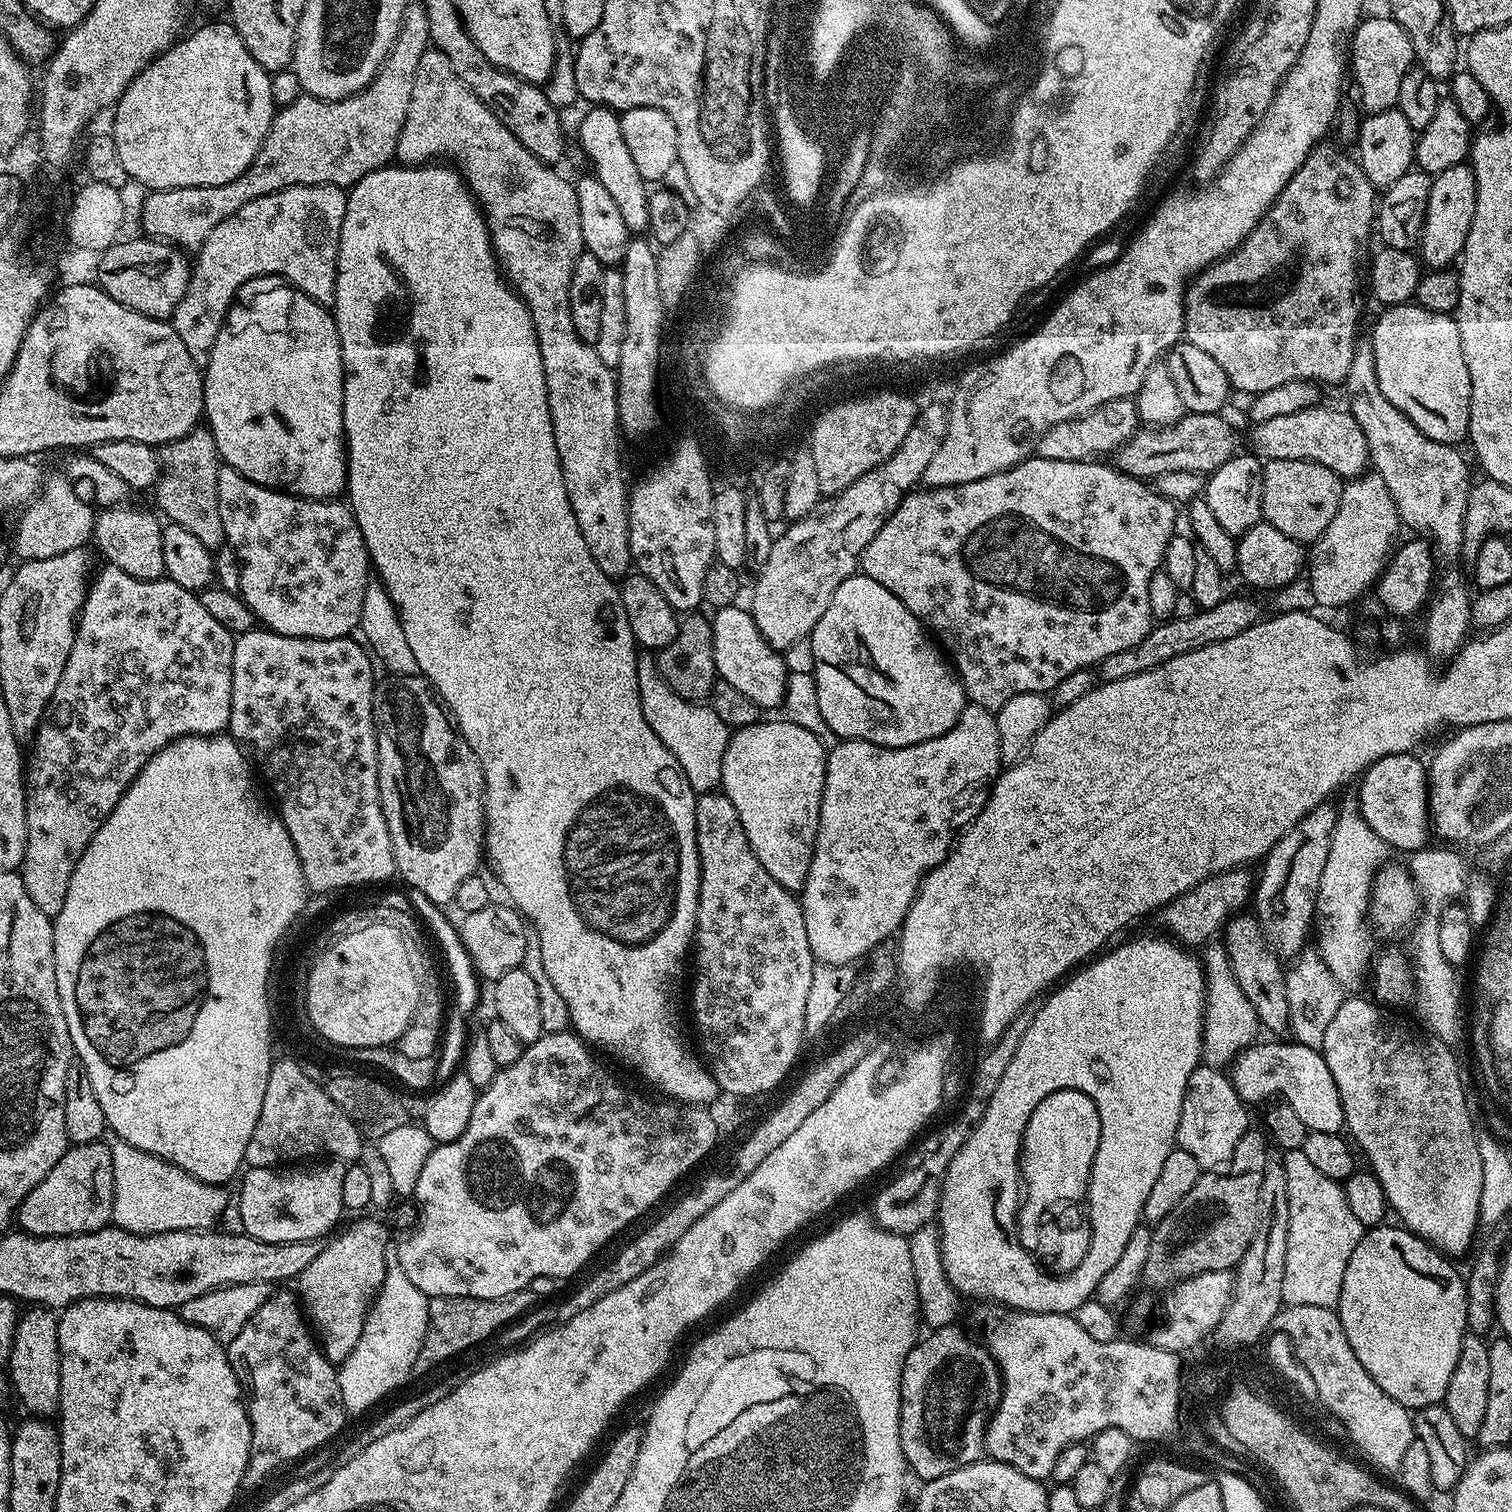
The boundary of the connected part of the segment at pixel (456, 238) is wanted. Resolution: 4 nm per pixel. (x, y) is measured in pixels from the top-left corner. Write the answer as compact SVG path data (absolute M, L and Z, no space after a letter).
M429 162L419 166L381 166L366 174L358 183L352 185L346 202L346 218L342 222L340 235L340 249L336 259L336 302L334 315L336 329L340 339L340 349L344 359L344 438L348 454L348 482L346 485L346 500L352 512L356 515L358 526L362 530L362 538L366 542L366 550L371 567L378 575L379 583L384 585L396 613L400 615L402 630L406 630L406 642L410 642L410 650L414 658L418 658L419 675L431 682L433 688L440 693L444 703L448 705L454 723L460 729L461 736L474 750L484 771L484 850L486 860L492 863L496 876L502 887L508 891L507 899L518 909L525 921L534 929L534 934L540 940L542 962L546 966L546 974L550 974L550 982L554 982L554 990L562 994L562 1002L566 1002L566 1010L570 1021L571 1031L575 1032L585 1044L601 1053L609 1052L620 1060L625 1060L632 1068L637 1068L656 1088L661 1088L665 1097L678 1100L681 1104L711 1105L715 1096L721 1095L720 1088L705 1061L699 1055L688 1049L688 1040L684 1037L684 1024L680 1021L680 987L684 984L684 959L689 959L690 949L696 935L696 907L700 901L700 855L696 845L696 798L697 793L692 791L690 782L686 782L686 774L682 774L682 766L678 766L678 758L662 746L662 742L650 730L650 722L642 714L640 695L638 694L638 645L634 634L630 630L630 622L626 618L626 606L622 606L620 589L617 581L607 576L594 562L594 554L590 554L590 546L586 546L586 538L582 538L582 530L578 526L578 518L574 518L574 510L570 506L570 498L566 490L566 482L562 478L562 466L558 458L558 446L554 438L554 426L550 418L548 405L548 391L546 390L546 374L544 373L544 356L540 353L540 343L536 337L536 327L532 315L524 299L519 296L515 288L508 283L500 261L492 246L492 235L488 232L488 224L484 221L484 214L480 211L475 196L467 183L455 167L444 162Z

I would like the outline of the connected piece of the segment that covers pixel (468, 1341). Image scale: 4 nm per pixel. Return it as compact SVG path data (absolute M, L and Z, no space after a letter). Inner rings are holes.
M525 1290L502 1298L470 1298L469 1296L433 1296L428 1301L428 1329L422 1342L422 1350L416 1359L414 1369L418 1377L439 1366L443 1360L488 1340L499 1328L516 1320L532 1303L537 1303L535 1293Z

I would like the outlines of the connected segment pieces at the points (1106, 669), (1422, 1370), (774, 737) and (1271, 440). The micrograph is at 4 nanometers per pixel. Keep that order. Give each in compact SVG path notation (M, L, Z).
M1229 595L1218 606L1193 611L1193 616L1173 615L1159 621L1138 642L1138 646L1130 646L1130 650L1118 650L1118 654L1110 654L1100 661L1098 671L1099 679L1107 682L1130 678L1134 674L1142 674L1162 662L1170 662L1170 658L1178 658L1178 654L1186 654L1190 650L1198 650L1202 646L1210 646L1214 642L1226 642L1226 638L1234 638L1234 634L1242 634L1251 624L1261 619L1262 612L1252 600L1244 596Z
M1403 1226L1388 1227L1367 1229L1358 1246L1354 1246L1354 1254L1346 1262L1346 1278L1342 1278L1338 1315L1346 1342L1350 1342L1350 1350L1354 1350L1366 1374L1394 1402L1415 1410L1441 1403L1450 1386L1450 1374L1458 1366L1462 1342L1468 1332L1468 1285L1445 1253Z
M787 718L779 719L768 721L765 719L763 722L757 722L745 728L735 729L729 735L726 754L722 758L720 788L724 795L730 798L730 802L734 802L734 810L738 810L738 818L742 818L742 830L746 830L746 838L750 842L750 850L754 850L758 862L762 862L762 866L766 866L766 874L770 874L770 878L774 878L774 882L778 882L778 886L782 886L788 892L800 894L804 891L804 883L810 870L810 862L814 854L816 835L820 825L820 807L824 793L824 775L826 774L826 750L818 742L818 738L814 738L814 734L810 734L810 730L802 730L802 726L792 724Z
M1317 406L1298 410L1298 414L1278 414L1274 418L1270 418L1270 422L1253 423L1251 425L1253 448L1251 451L1264 462L1270 460L1309 460L1334 470L1334 474L1338 474L1341 478L1355 478L1365 475L1370 464L1370 457L1366 434L1362 434L1362 426L1358 426L1352 413L1343 407L1340 407L1341 409L1324 407Z

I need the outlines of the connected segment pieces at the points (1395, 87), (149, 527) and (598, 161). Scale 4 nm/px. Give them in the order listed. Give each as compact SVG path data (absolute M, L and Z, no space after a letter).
M1365 15L1351 33L1350 72L1356 75L1356 86L1360 90L1360 104L1365 113L1385 112L1396 107L1398 94L1404 79L1414 66L1412 43L1406 30L1391 15Z
M108 506L94 520L94 544L100 547L100 552L107 563L118 566L118 570L126 570L139 580L159 580L165 575L162 562L161 521L156 521L157 513L143 512L140 508L129 506Z
M592 106L587 110L589 112L580 120L580 148L592 163L591 171L614 197L629 233L643 233L648 226L650 188L638 172L638 165L630 155L630 149L626 147L626 138L622 138L620 116L613 109L603 106Z

